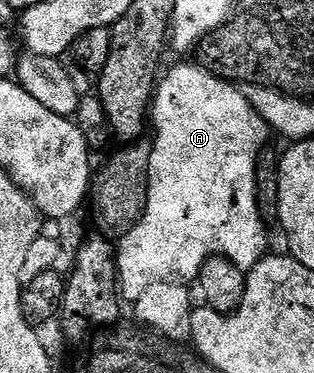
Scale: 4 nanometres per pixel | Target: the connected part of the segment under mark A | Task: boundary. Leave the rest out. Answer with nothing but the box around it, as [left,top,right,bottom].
[117,65,273,304]

